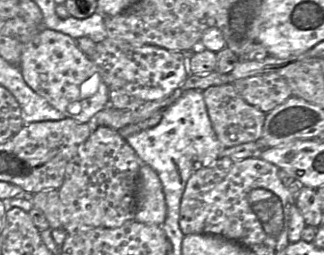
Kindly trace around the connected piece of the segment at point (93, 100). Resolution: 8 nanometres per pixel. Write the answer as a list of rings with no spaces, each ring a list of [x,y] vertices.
[[[41,28],[23,51],[19,69],[28,86],[66,118],[88,123],[96,113],[110,106],[109,89],[98,67],[66,34]]]

